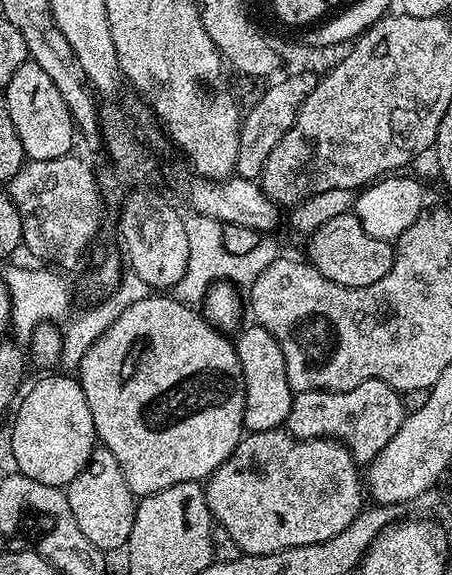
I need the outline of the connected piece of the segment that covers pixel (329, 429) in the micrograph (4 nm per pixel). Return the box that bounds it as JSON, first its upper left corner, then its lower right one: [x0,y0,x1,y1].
[286,379,405,465]

